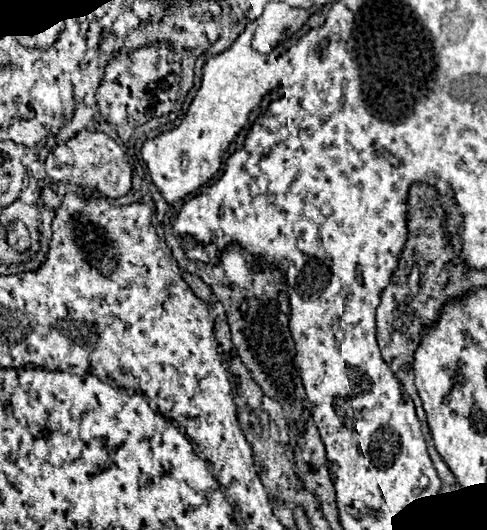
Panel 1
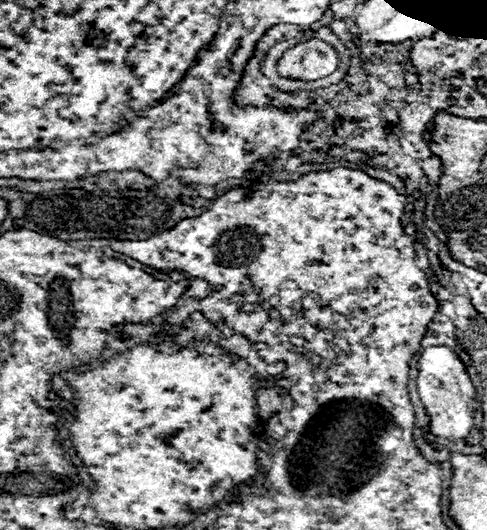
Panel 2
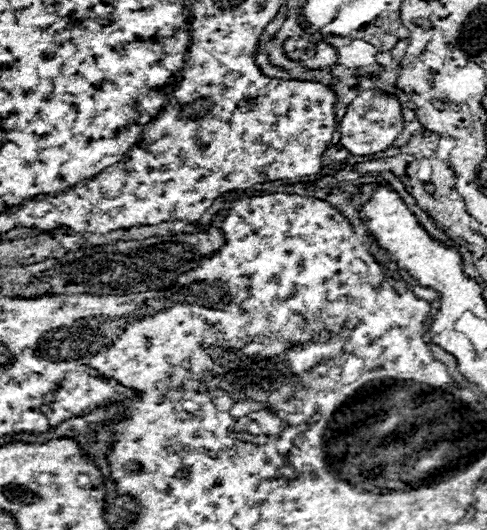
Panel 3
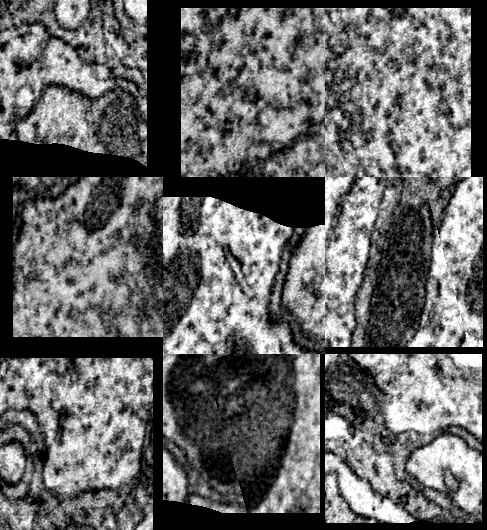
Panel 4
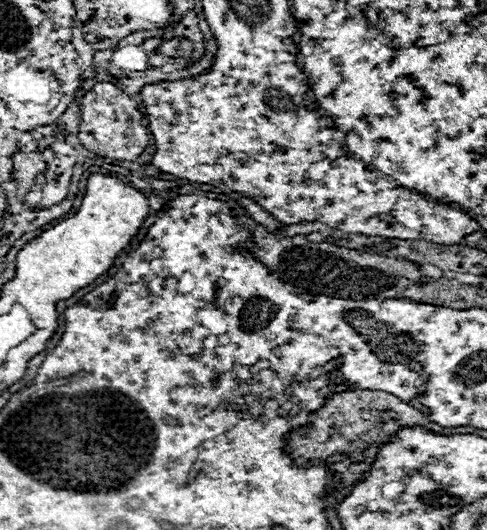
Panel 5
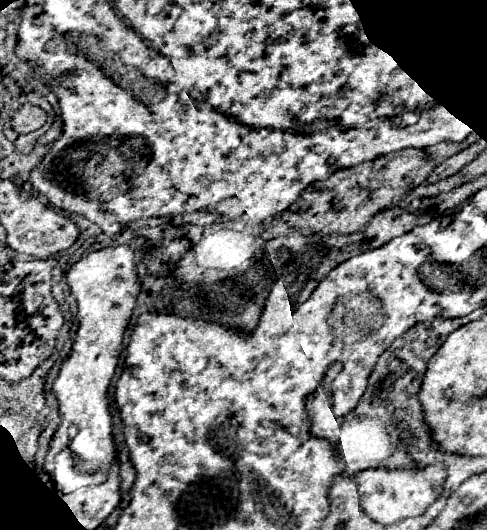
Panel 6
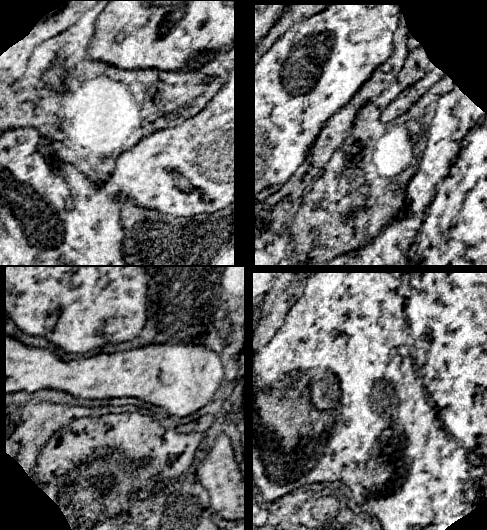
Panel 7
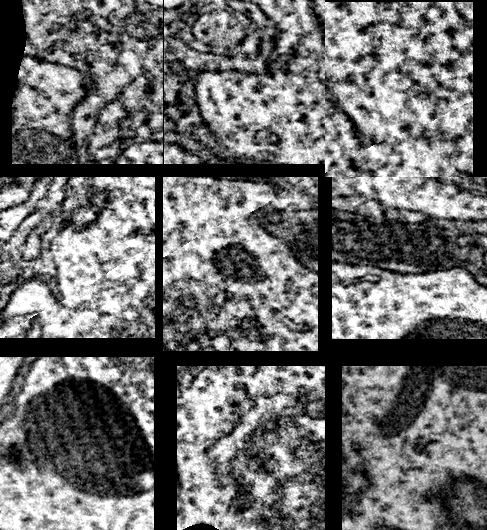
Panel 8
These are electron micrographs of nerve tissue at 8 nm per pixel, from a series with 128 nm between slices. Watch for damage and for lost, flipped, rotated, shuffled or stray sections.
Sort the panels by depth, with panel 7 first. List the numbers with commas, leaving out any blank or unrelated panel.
7, 6, 1, 5, 3, 4, 8, 2

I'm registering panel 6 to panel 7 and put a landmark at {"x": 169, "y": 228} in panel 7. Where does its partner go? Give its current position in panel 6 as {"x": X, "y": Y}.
{"x": 256, "y": 320}

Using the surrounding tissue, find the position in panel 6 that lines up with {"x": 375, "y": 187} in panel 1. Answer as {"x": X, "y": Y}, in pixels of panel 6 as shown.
{"x": 290, "y": 389}

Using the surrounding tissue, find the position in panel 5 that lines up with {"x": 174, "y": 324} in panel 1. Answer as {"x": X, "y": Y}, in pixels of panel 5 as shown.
{"x": 273, "y": 184}

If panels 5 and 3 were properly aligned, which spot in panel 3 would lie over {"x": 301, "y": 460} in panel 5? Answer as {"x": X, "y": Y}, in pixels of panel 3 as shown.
{"x": 185, "y": 460}

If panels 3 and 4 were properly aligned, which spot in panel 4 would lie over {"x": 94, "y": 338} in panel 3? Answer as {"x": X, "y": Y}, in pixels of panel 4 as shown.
{"x": 167, "y": 333}

